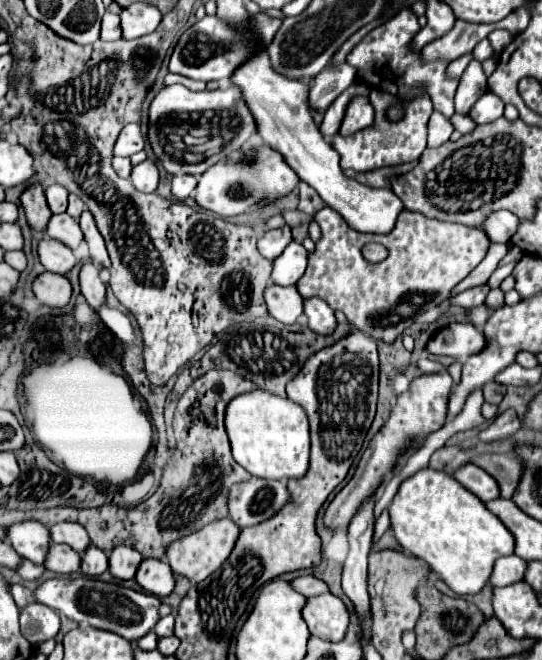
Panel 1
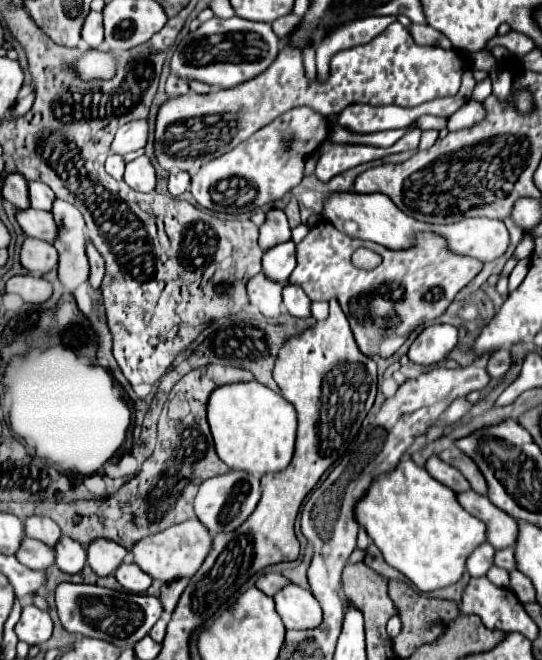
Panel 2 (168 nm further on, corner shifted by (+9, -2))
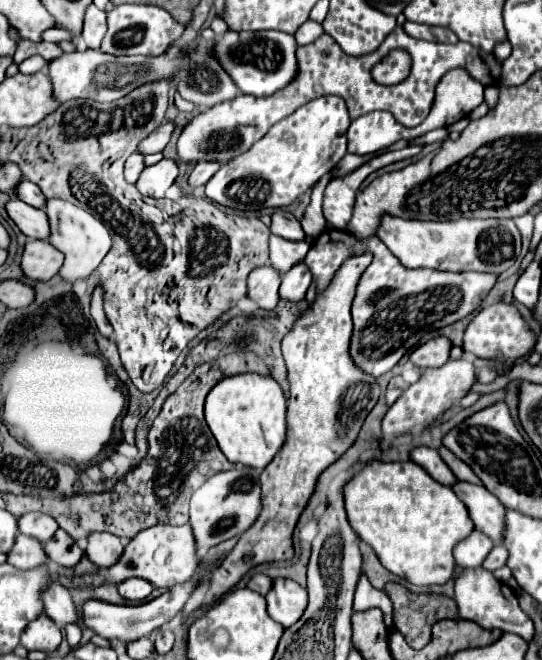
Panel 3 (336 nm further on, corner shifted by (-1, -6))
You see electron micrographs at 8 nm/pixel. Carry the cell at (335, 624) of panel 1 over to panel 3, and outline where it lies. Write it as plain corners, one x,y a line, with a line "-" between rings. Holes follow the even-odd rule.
274,579
272,591
266,595
268,615
284,627
294,625
308,605
308,591
292,579

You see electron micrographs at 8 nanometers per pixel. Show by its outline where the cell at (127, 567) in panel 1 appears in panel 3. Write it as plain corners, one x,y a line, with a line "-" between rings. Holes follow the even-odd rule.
92,533
88,537
86,555
100,569
108,569
108,567
116,565
118,559
122,557
122,553
124,553
124,545
122,545
120,537
112,535
112,533

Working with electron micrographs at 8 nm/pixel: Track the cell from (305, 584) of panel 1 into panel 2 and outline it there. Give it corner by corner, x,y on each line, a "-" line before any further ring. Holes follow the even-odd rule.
262,573
260,577
258,577
258,581
256,581
256,587
262,591
262,593
266,593
266,595
274,595
276,591
280,591
284,585
288,585
290,581
286,579
286,577
282,577
280,573

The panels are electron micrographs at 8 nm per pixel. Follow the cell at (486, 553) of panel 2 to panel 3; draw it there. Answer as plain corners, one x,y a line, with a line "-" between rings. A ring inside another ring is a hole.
474,531
468,539
464,539
464,543
456,545
456,563
464,569
472,569
472,567
482,567
484,559
488,557
488,553
492,551
494,543
480,531

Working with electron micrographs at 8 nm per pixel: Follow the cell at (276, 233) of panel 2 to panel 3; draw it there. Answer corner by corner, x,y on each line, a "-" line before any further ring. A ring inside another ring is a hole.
276,211
272,215
270,231
282,239
288,239
288,241
302,241
306,237
300,227
300,221
288,211

